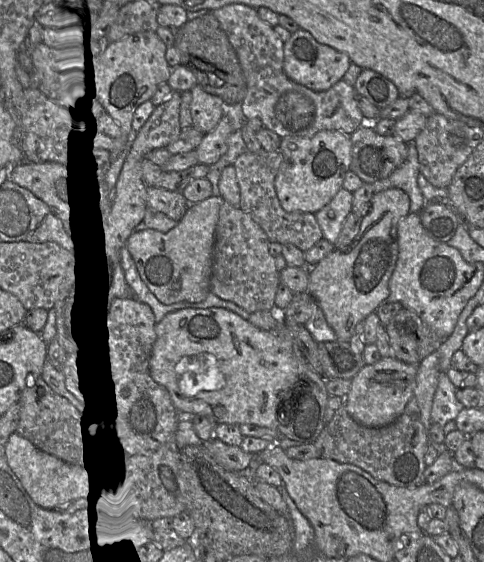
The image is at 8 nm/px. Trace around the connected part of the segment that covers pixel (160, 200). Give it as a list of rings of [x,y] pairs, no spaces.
[[[147,187],[146,203],[148,209],[161,212],[176,222],[182,219],[190,205],[181,192],[158,187]]]

